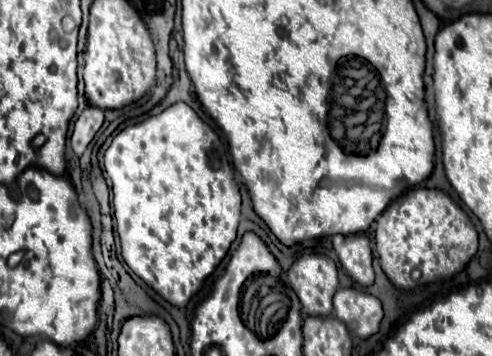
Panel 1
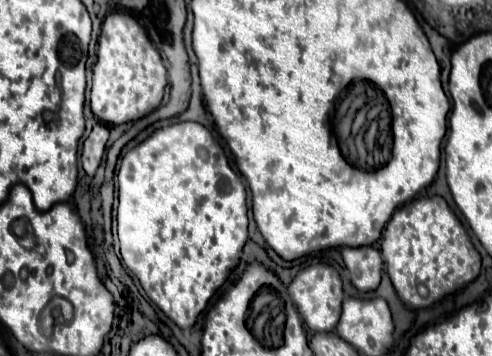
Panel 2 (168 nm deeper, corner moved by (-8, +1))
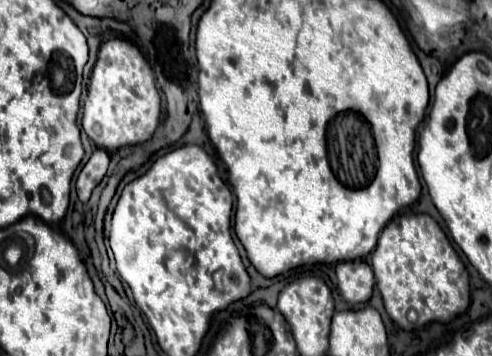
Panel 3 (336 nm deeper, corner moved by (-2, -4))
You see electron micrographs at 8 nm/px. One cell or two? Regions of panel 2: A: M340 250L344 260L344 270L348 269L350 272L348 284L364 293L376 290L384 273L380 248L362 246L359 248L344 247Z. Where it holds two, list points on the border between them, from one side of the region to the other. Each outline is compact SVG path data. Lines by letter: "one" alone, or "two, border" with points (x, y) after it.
A: one

